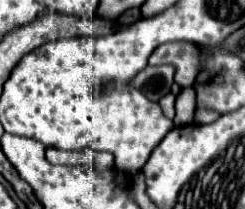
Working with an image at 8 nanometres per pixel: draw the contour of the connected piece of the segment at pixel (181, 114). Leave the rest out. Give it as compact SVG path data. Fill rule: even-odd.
M183 88L181 94L177 96L175 102L175 126L183 126L193 122L193 114L195 114L195 90L193 88Z

